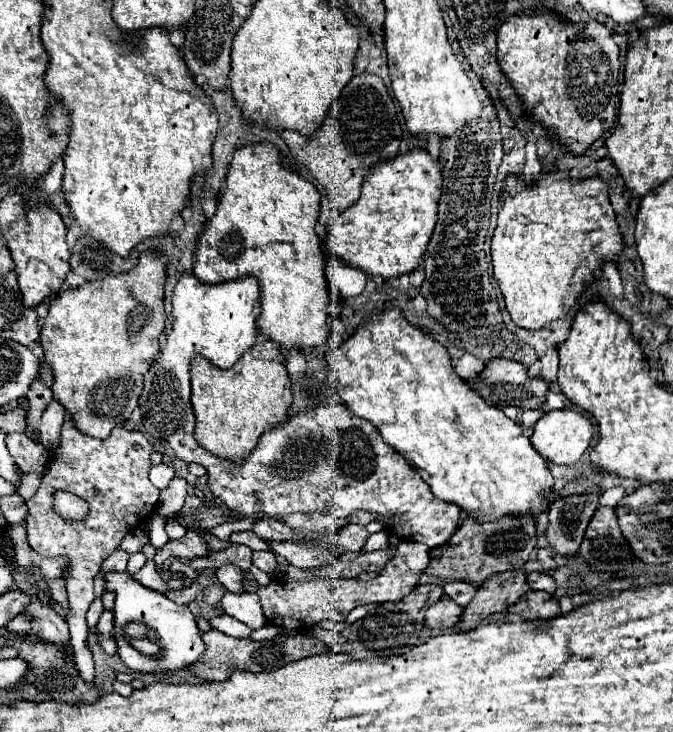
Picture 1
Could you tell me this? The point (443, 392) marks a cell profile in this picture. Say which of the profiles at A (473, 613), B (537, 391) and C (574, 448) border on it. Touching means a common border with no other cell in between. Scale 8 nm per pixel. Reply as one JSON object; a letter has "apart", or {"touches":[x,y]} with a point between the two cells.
{"A":"apart","B":{"touches":[481,396]},"C":{"touches":[537,450]}}

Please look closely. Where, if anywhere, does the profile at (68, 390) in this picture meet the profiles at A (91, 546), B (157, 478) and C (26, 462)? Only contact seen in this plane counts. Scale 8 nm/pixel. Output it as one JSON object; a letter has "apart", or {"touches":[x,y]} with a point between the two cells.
{"A":{"touches":[89,434]},"B":"apart","C":"apart"}

